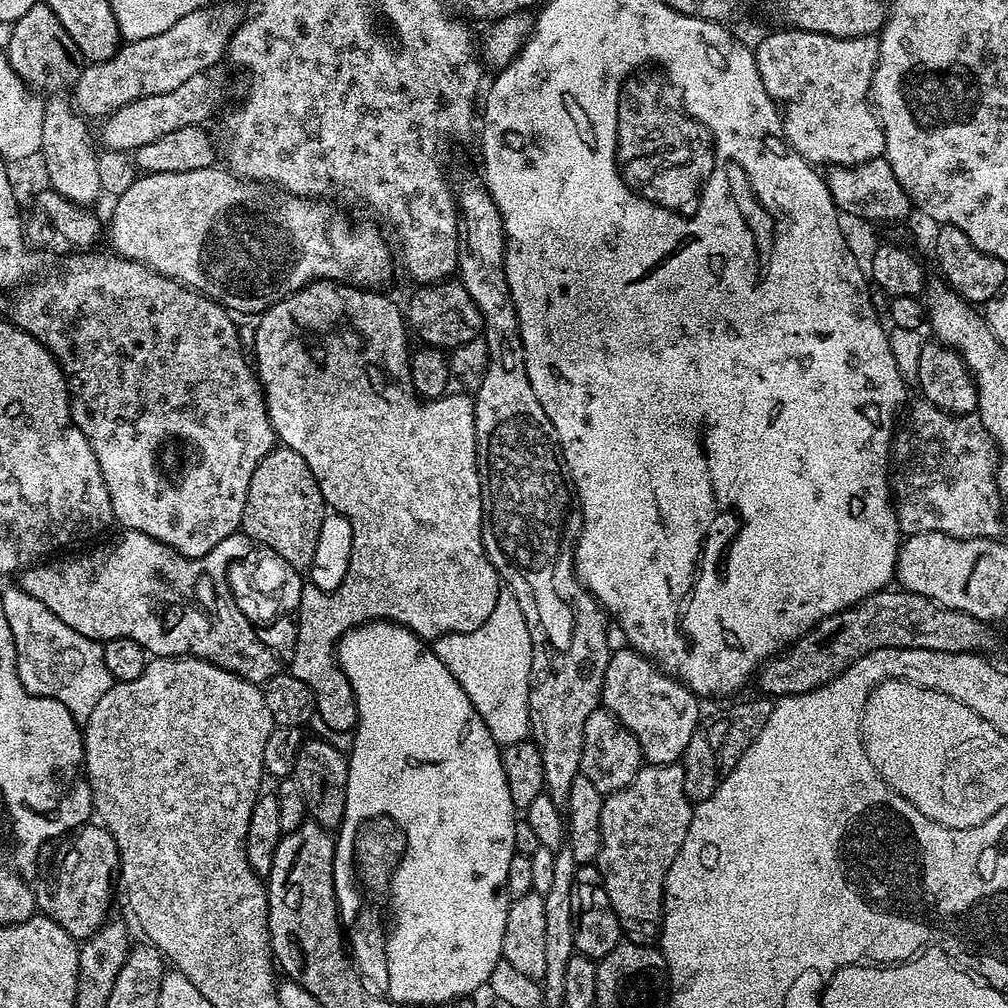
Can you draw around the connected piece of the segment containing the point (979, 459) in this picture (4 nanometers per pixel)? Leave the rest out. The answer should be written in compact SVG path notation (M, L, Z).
M919 403L913 406L904 429L902 424L895 433L890 453L890 491L901 533L909 537L937 532L963 540L999 537L1002 501L996 485L998 449L992 436L982 426L979 415L951 416L930 403Z

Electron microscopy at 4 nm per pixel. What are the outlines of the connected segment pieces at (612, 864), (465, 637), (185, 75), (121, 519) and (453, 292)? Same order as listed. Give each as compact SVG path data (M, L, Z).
M680 762L641 767L630 786L605 795L598 867L606 886L606 894L610 894L610 906L614 906L623 931L631 943L648 944L657 939L664 911L664 879L668 876L678 850L682 850L682 842L686 842L693 807L693 801L689 800L684 789L684 765Z
M501 591L494 614L478 630L439 636L434 656L466 690L474 710L486 722L497 744L507 746L529 739L528 684L532 680L532 643L522 606L510 591Z
M232 4L199 8L174 22L170 30L162 30L162 34L154 34L154 38L125 43L110 58L97 64L89 63L74 85L77 113L85 118L107 118L138 98L166 94L166 90L175 90L200 72L215 69L215 64L225 59L241 19L242 12Z
M72 254L69 258L69 272L60 272L49 280L40 280L32 284L12 304L11 323L17 328L42 342L52 351L52 357L60 364L64 376L68 380L68 394L72 398L72 420L82 430L86 442L90 442L90 450L94 450L94 458L98 460L98 470L102 470L102 482L106 482L106 494L110 494L110 506L115 523L124 530L150 534L158 542L170 546L183 556L201 556L210 554L222 538L230 538L240 528L242 510L246 506L246 490L250 490L250 478L254 478L254 470L266 454L277 447L276 432L268 417L268 407L264 401L264 390L260 387L260 377L256 375L253 365L244 357L240 349L242 339L238 331L237 321L233 313L203 296L201 292L180 284L177 280L166 278L146 266L122 256L88 256L92 254Z
M449 278L439 284L429 284L415 289L412 301L406 304L406 324L421 345L441 350L455 350L481 335L484 323L474 298L464 289L464 285Z

